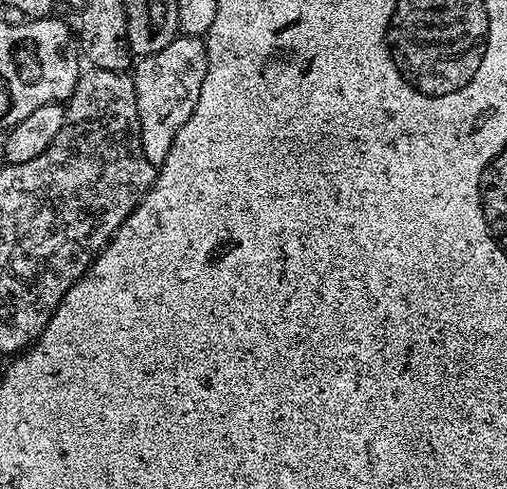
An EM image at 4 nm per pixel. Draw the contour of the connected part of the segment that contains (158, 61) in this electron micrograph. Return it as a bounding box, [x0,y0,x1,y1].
[133,34,207,166]

